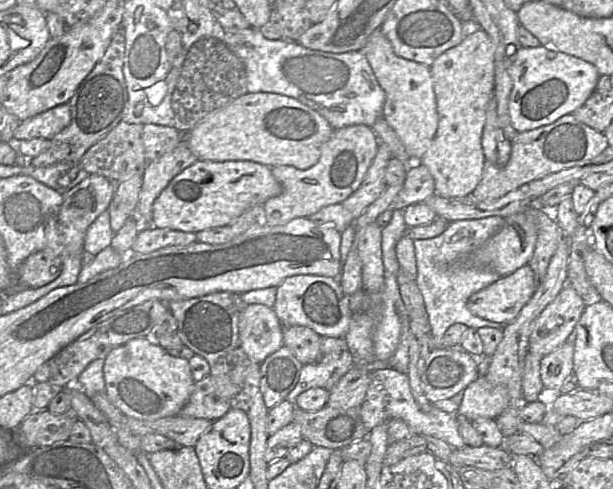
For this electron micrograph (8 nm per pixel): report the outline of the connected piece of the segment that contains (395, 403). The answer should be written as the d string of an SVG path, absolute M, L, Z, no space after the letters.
M391 367L378 368L371 375L371 381L360 408L360 417L370 433L376 426L393 419L402 419L413 434L428 435L447 442L453 449L460 449L465 443L457 430L453 415L429 403L419 404L411 391L409 377Z

